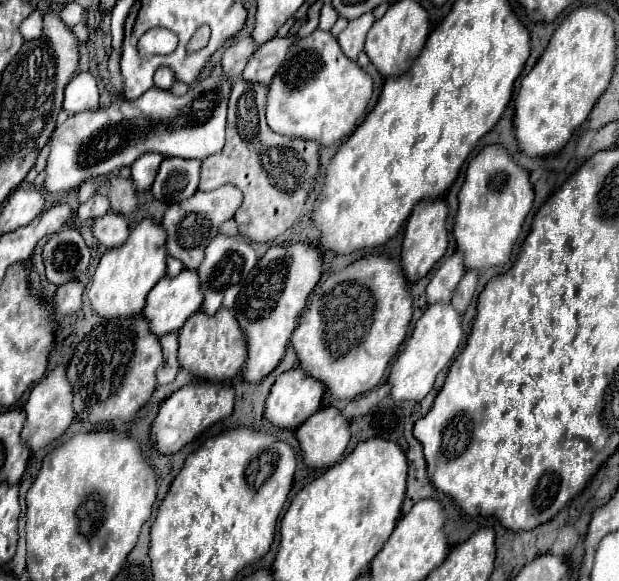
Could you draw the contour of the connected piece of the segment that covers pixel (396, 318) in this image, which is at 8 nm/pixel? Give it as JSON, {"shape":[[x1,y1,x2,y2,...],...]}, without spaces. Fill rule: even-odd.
{"shape":[[368,254,352,262,344,270,330,274,326,282,316,286,314,296,310,296,308,310,304,310,304,314,300,316,300,324,292,334,292,346,298,354,302,370,322,380,334,394,334,398,352,400,360,394,370,392,382,380,384,370,388,368,390,360,408,334,410,320,412,296,400,262,382,254]]}

